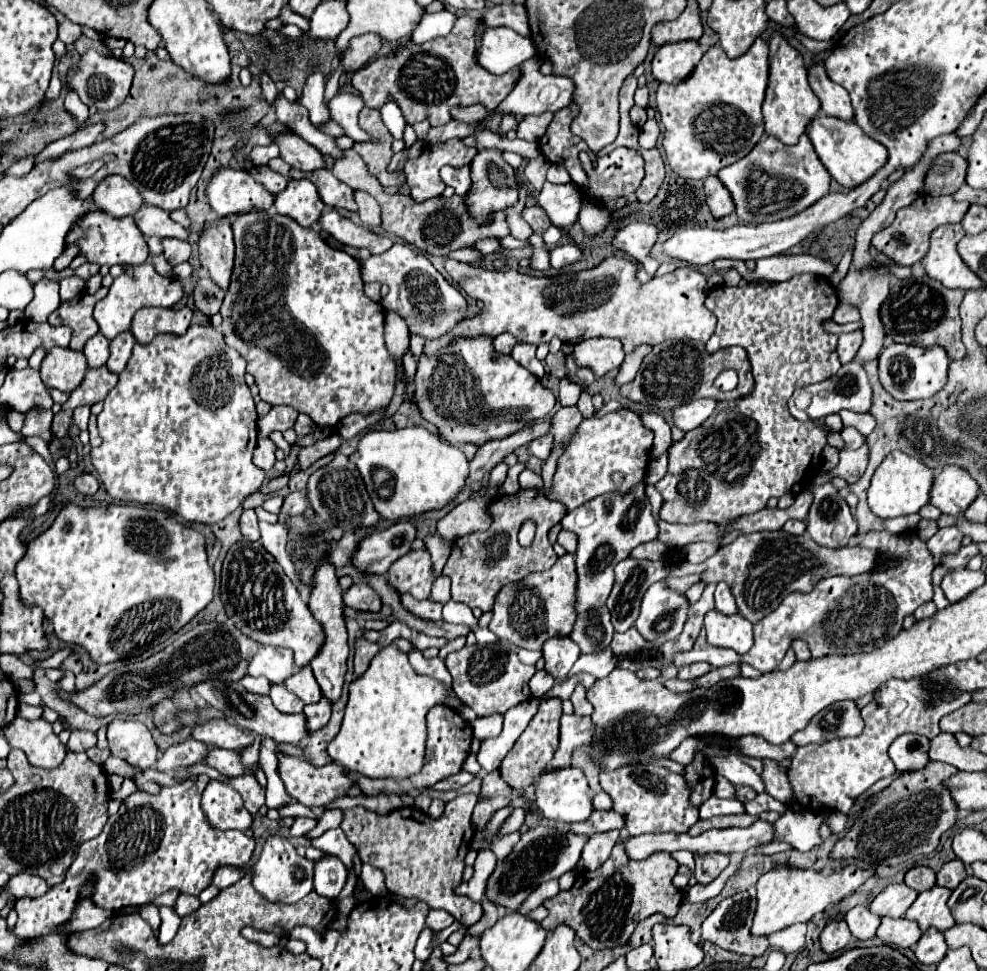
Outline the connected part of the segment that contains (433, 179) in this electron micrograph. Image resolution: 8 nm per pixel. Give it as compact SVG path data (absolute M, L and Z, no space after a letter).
M459 139L425 145L421 157L405 163L405 175L407 185L411 187L411 197L415 201L425 201L441 195L445 183L439 177L439 169L443 165L467 165L475 157L475 153L475 147L465 147Z

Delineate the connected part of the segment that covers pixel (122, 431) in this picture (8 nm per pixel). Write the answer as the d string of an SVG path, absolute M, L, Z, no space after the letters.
M191 325L185 335L159 335L149 345L137 343L117 385L97 415L101 445L91 449L91 463L115 501L163 507L189 523L215 525L241 501L259 491L265 471L253 463L257 413L243 379L245 361L227 347L223 333L211 325Z

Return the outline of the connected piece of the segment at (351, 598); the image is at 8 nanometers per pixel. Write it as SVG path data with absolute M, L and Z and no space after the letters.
M355 581L343 593L343 603L351 609L357 609L357 611L379 611L381 609L379 595L363 581Z

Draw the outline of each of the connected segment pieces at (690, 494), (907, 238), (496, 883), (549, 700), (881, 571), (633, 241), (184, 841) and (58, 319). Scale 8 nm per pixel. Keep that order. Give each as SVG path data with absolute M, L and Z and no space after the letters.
M795 275L785 283L777 283L773 287L747 285L747 287L727 287L719 285L709 291L705 299L705 307L717 317L717 329L713 337L707 341L705 351L715 353L721 347L739 345L747 351L755 387L743 399L731 403L719 403L715 415L705 421L705 427L697 427L683 435L681 441L675 441L669 447L669 469L667 475L657 481L657 491L663 497L663 507L659 517L667 523L699 523L713 521L717 525L725 525L741 515L755 513L765 507L769 497L783 497L787 493L801 493L821 471L821 451L827 445L825 427L811 425L803 421L795 421L787 411L787 399L795 389L819 383L835 375L841 367L837 359L837 335L827 333L821 327L821 321L831 319L837 307L837 291L829 283L827 277L819 275Z
M919 195L919 199L915 199L915 203L899 209L895 221L889 227L885 227L883 231L875 233L871 243L879 251L883 251L889 259L893 259L897 265L913 265L913 263L921 261L923 255L927 253L931 231L945 223L959 223L963 219L963 215L967 213L967 209L969 209L969 203L955 201L951 195L943 195L943 197Z
M539 825L521 835L519 843L513 847L511 855L505 861L499 861L495 871L487 881L487 899L495 905L503 905L509 909L519 909L519 905L527 899L527 895L543 881L557 879L563 873L575 869L581 849L587 843L587 835L575 835L569 829L553 829Z
M541 697L539 711L533 715L531 723L519 735L513 749L505 755L505 759L499 767L501 777L507 785L511 785L513 789L523 789L523 787L531 785L533 777L545 769L545 765L551 761L551 755L555 755L555 747L559 745L559 719L561 719L561 715L563 715L563 711L561 711L559 697Z
M869 531L857 533L859 547L871 549L879 555L883 565L877 565L873 571L853 577L827 577L821 579L809 595L791 593L783 603L755 625L755 645L739 655L731 649L711 647L709 643L695 643L691 651L681 651L673 655L673 665L683 667L697 661L705 661L713 667L723 667L731 663L747 663L761 673L777 669L793 639L803 639L809 643L813 657L823 655L845 655L861 653L881 647L887 639L895 637L903 629L905 615L913 613L921 603L931 601L933 583L931 571L935 567L933 555L927 549L927 543L917 537L913 531L891 535L887 531Z
M629 223L627 227L623 227L615 233L611 245L625 251L633 259L641 261L647 273L654 276L659 263L653 261L651 257L647 257L647 251L651 249L651 245L655 241L657 241L657 227L653 227L649 223Z
M199 775L173 787L163 787L159 795L145 791L129 795L121 803L119 811L107 819L101 835L79 847L63 883L49 887L43 897L17 899L15 911L19 919L15 933L21 939L31 939L51 933L57 925L67 923L77 901L77 891L91 875L97 877L97 891L93 891L95 905L115 911L127 905L147 905L169 889L199 895L211 885L211 877L217 867L247 865L255 841L241 831L221 831L207 821L207 815L201 809L201 791L207 783L209 777Z
M101 287L97 293L79 293L71 301L63 301L59 309L49 315L51 325L69 325L73 329L71 349L81 351L85 341L99 331L99 325L93 319L93 307L99 299L107 295L107 287Z

